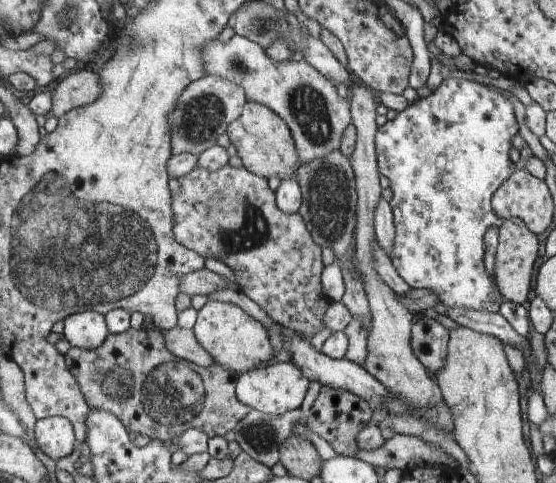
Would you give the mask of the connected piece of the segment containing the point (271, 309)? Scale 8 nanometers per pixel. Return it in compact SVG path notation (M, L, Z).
M230 164L218 171L196 166L180 180L180 191L171 196L175 211L175 237L180 245L202 254L204 258L216 257L228 265L234 271L238 288L280 326L292 329L309 340L322 331L324 314L331 305L326 297L322 299L322 249L312 239L311 230L299 212L290 215L279 208L272 181L244 166L232 167Z

